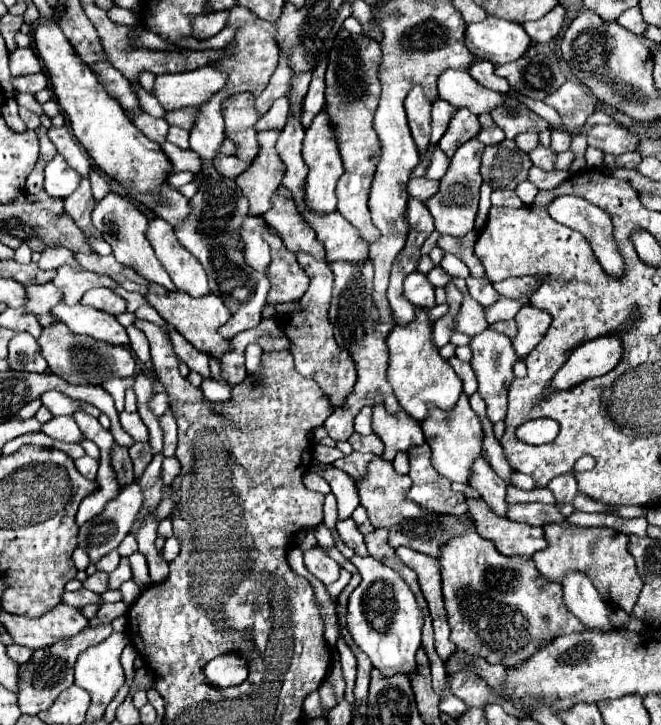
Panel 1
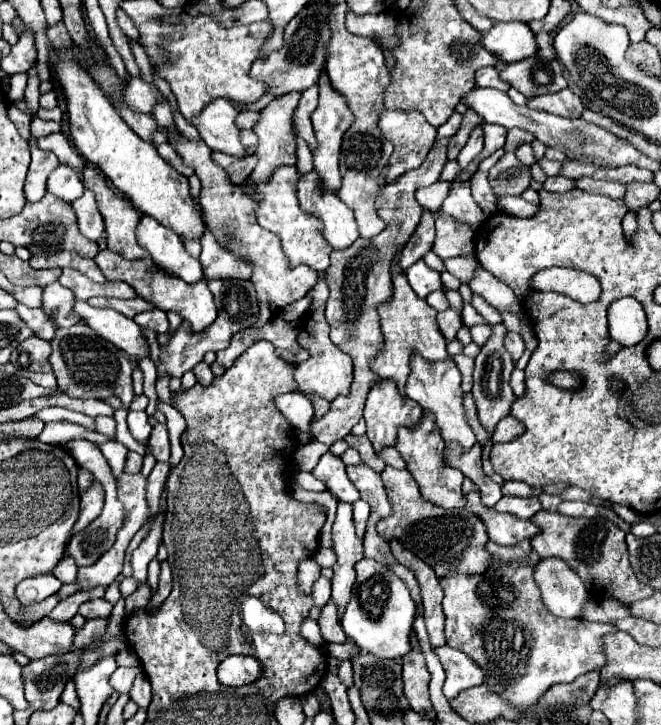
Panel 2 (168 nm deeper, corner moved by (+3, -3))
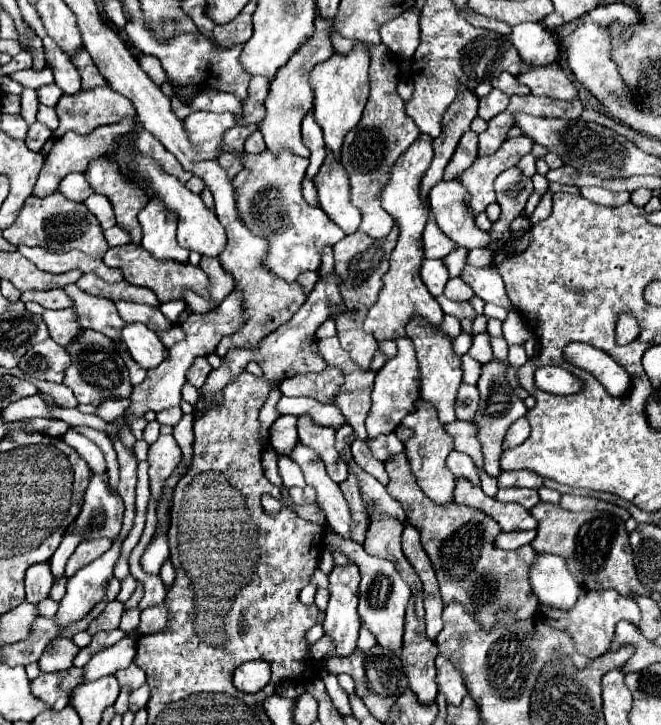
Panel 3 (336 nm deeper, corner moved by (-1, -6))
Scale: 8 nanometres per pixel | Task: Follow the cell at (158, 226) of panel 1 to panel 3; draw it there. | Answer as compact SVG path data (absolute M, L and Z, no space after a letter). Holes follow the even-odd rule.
M156 196L146 204L146 208L138 214L144 236L142 246L160 260L176 260L188 262L188 250L178 246L176 242L176 212L168 212Z

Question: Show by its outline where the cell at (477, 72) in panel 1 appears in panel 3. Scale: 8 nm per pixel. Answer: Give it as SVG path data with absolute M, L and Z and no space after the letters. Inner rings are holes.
M502 72L500 76L496 76L496 78L492 80L492 86L498 88L498 90L502 90L502 92L508 94L508 96L514 96L514 94L518 94L518 96L530 94L530 90L528 90L526 86L522 86L522 84L516 80L516 76L512 76L512 74L508 74L508 72Z

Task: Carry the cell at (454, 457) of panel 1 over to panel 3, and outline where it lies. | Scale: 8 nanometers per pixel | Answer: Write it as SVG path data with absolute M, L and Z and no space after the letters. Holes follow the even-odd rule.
M412 320L412 324L408 324L408 328L406 328L406 336L416 346L416 356L418 356L420 374L422 374L420 396L426 402L436 406L438 420L442 424L454 422L456 420L454 400L456 400L456 390L462 384L462 370L460 370L460 358L452 350L452 340L442 330L436 332L436 328L428 328L428 324L424 324L424 320Z

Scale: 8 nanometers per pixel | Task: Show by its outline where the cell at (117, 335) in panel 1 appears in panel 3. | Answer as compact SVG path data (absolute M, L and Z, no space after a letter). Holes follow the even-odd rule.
M128 324L122 330L122 342L140 368L150 370L168 358L168 350L162 346L156 332L152 332L144 324Z

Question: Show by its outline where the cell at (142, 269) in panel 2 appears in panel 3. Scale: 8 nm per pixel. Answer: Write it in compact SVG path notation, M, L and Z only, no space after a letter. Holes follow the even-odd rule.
M124 244L118 248L110 248L104 256L104 264L110 268L120 268L124 272L124 280L134 284L134 286L144 286L150 288L160 302L168 302L168 300L176 300L182 298L182 290L194 290L198 294L202 294L204 298L208 298L208 276L198 268L188 264L174 264L168 260L156 260L154 256L150 256L150 252L146 252L142 246L136 244Z

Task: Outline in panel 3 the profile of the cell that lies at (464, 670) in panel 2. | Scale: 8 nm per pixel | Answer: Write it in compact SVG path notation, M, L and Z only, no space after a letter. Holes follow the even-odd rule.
M444 656L436 658L436 668L438 668L438 676L436 676L438 692L442 692L450 704L458 706L462 702L462 698L468 694L468 690L464 688L462 674Z

